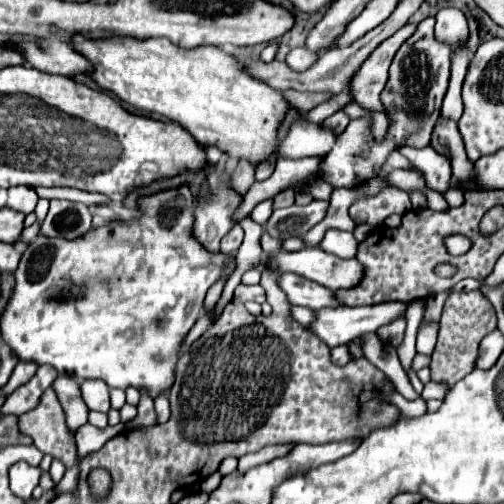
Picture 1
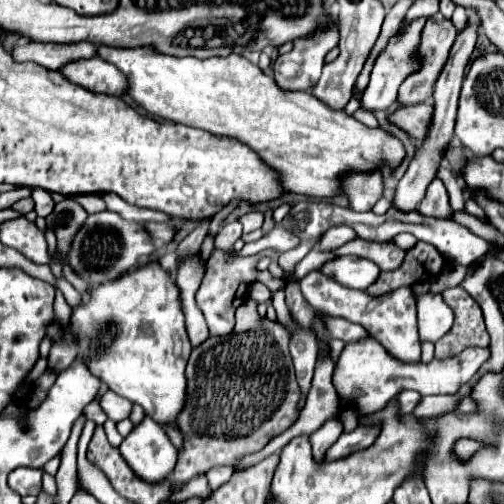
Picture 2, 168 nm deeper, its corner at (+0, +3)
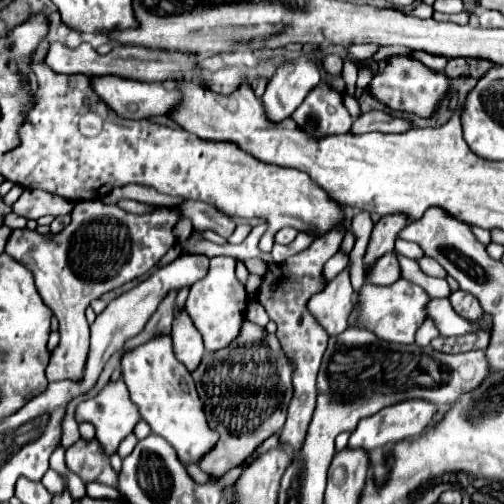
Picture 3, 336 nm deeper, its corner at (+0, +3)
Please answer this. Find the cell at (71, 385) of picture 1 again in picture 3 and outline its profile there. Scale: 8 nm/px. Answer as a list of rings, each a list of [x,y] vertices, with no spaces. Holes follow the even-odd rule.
[[[48,469],[48,471],[46,471],[46,475],[42,477],[42,485],[46,485],[46,489],[48,489],[52,495],[62,493],[62,489],[64,489],[64,481],[62,481],[62,477],[60,477],[54,469]]]

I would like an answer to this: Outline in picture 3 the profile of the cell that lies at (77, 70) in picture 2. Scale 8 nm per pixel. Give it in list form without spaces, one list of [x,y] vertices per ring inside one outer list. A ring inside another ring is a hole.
[[[100,75],[92,77],[90,85],[108,107],[128,119],[166,115],[168,107],[178,103],[178,93],[164,89],[160,83],[126,79],[120,75]]]

